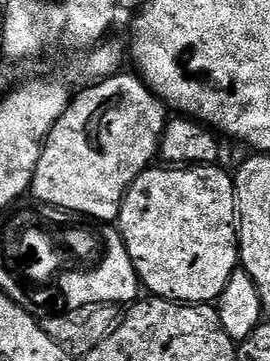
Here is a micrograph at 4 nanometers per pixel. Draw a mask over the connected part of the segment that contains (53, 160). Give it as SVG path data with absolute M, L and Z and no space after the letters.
M119 72L110 78L103 78L95 81L94 86L90 86L87 90L82 90L73 95L70 99L70 107L60 116L60 120L56 120L56 124L51 128L50 134L46 137L46 141L42 148L42 155L35 166L34 179L30 184L32 194L38 197L39 203L45 204L47 207L56 210L65 210L71 214L85 216L87 219L95 218L101 224L114 224L118 221L118 213L122 207L124 196L128 192L128 188L142 174L143 170L151 165L150 161L155 161L158 153L158 141L162 138L162 133L168 121L168 107L165 102L160 102L158 98L150 91L149 86L138 77L137 73Z

